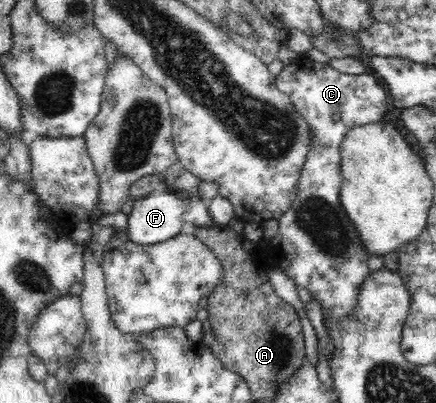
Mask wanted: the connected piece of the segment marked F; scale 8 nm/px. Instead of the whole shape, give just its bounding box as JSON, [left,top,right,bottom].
[128,187,215,248]

